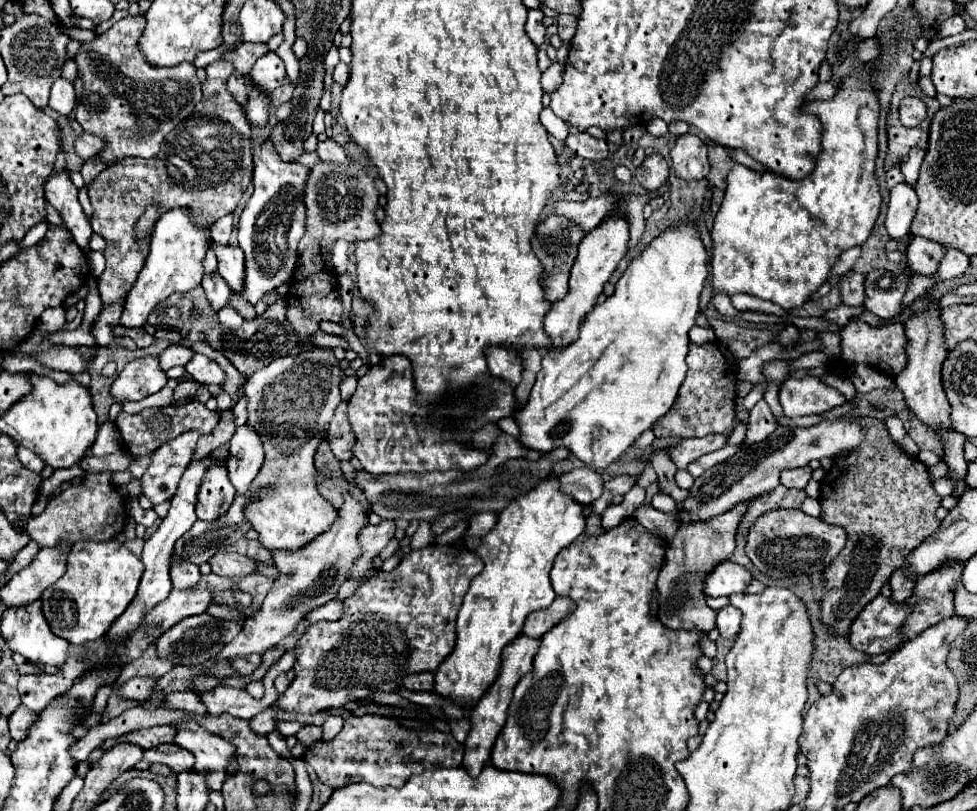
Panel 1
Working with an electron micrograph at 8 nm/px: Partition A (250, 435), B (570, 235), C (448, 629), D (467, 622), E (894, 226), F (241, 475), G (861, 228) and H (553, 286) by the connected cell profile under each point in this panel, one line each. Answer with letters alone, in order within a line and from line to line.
A F
B H
C
D
E
G

